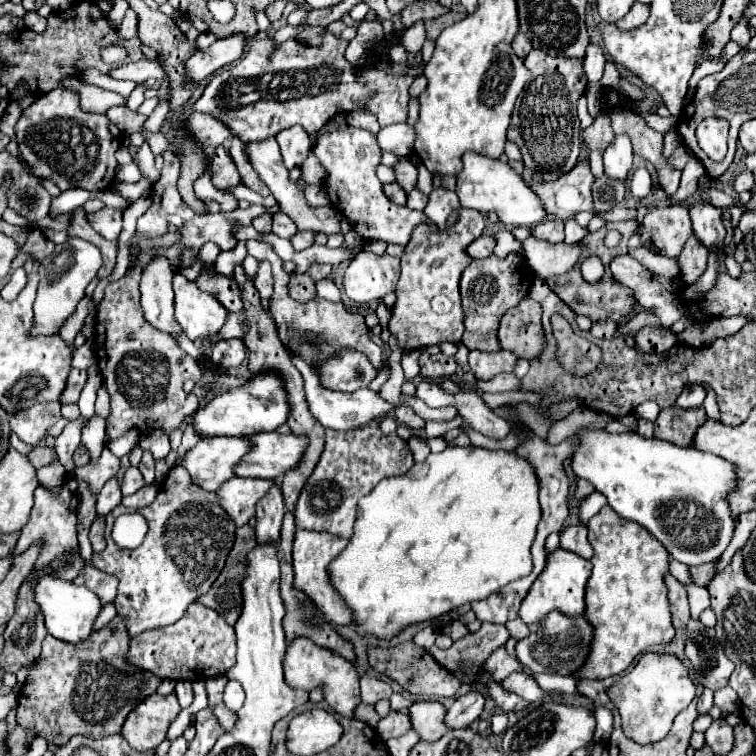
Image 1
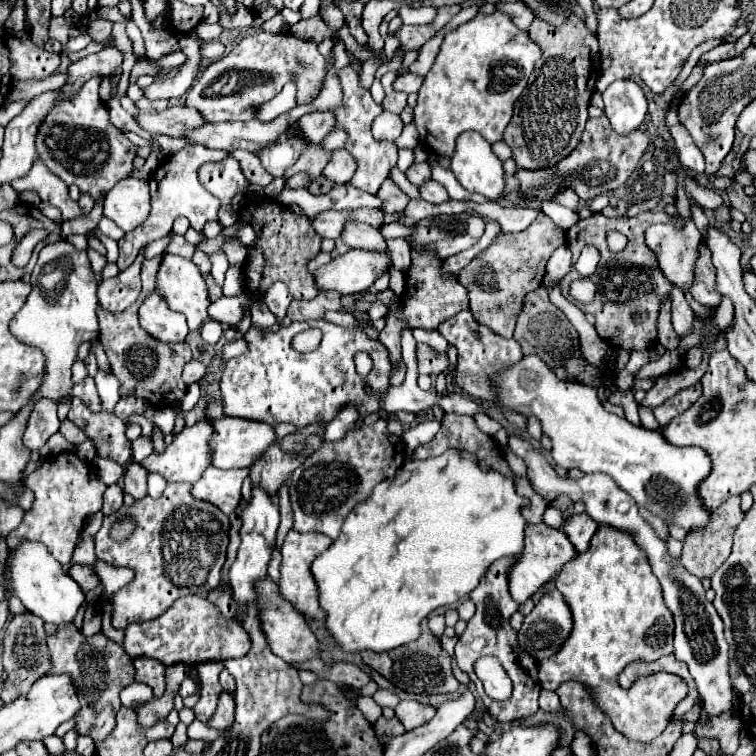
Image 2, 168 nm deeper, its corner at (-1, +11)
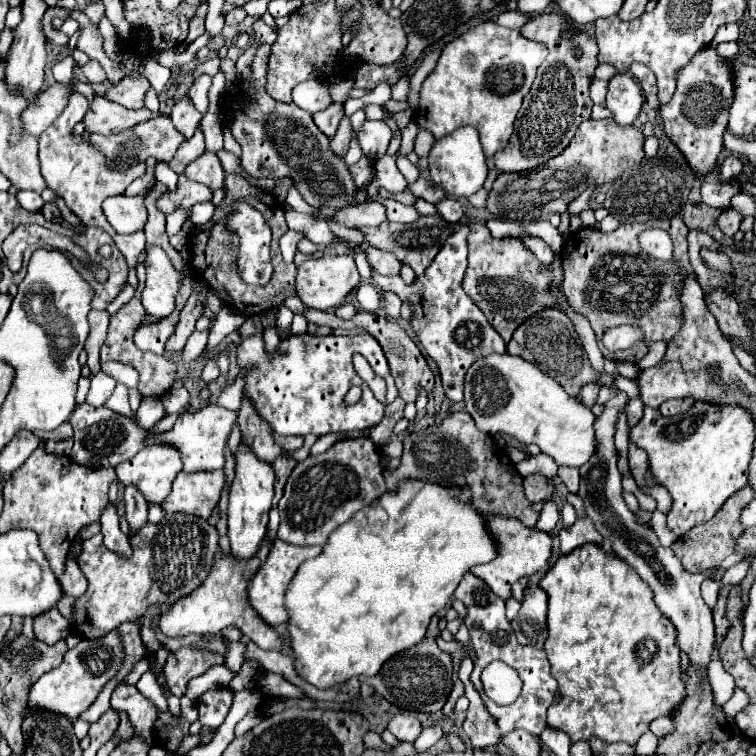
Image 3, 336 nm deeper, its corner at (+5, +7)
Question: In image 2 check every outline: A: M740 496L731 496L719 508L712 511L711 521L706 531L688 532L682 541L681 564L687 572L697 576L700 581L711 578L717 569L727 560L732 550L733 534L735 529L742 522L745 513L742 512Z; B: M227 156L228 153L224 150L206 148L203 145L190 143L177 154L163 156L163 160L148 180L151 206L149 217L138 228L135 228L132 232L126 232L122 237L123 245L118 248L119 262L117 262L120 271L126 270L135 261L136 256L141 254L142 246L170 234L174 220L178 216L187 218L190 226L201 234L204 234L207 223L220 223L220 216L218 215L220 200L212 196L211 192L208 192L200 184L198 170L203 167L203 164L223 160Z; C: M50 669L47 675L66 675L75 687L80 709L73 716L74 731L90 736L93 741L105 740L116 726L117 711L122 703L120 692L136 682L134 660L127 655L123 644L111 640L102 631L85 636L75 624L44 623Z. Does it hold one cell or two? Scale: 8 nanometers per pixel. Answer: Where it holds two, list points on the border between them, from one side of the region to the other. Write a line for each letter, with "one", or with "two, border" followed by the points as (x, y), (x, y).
A: one
B: one
C: one

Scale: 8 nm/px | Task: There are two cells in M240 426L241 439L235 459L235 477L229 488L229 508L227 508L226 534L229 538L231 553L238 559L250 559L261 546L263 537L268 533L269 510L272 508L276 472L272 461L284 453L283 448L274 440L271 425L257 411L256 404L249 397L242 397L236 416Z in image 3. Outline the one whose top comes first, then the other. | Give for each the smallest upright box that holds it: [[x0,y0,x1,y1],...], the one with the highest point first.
[[236,397,284,461],[226,440,276,559]]

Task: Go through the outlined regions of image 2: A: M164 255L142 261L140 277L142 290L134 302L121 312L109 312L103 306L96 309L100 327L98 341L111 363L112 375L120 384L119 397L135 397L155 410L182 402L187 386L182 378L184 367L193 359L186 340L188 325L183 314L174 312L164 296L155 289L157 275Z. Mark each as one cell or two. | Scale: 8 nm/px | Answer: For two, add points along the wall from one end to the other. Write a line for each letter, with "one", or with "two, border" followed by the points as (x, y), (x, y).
A: two, border (154, 289), (139, 304), (137, 311), (139, 324), (161, 341), (183, 341)

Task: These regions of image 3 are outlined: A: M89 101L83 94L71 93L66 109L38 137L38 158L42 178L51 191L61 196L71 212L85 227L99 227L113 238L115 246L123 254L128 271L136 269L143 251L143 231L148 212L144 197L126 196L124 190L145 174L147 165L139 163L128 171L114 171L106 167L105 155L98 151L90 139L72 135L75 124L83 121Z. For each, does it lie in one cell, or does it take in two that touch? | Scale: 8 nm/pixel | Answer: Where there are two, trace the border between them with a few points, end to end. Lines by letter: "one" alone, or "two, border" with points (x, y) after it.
A: two, border (122, 194), (111, 195), (102, 203), (104, 216), (117, 233), (142, 232)

